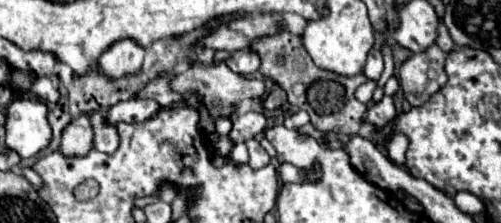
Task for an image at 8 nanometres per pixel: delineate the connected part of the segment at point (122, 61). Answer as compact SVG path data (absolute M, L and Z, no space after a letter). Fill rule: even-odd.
M124 39L120 43L114 43L98 61L100 73L104 73L108 79L120 79L126 75L136 75L144 61L144 49L136 47L130 39Z

